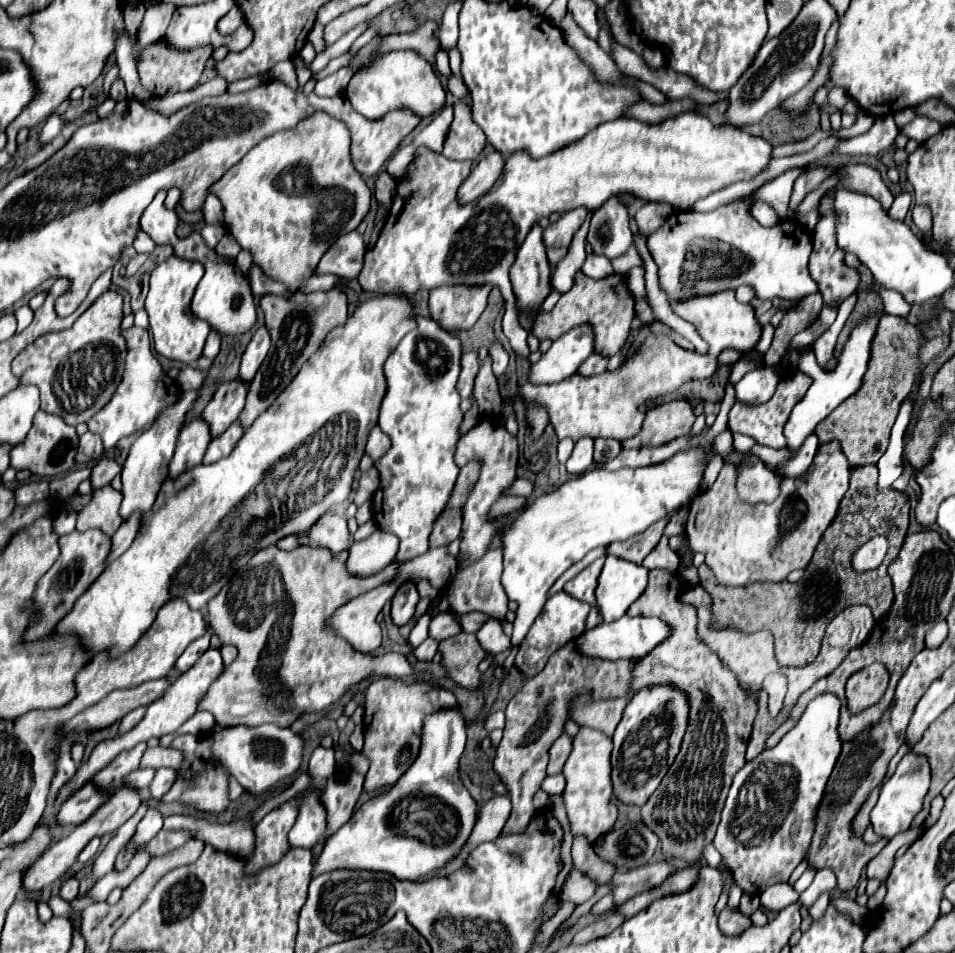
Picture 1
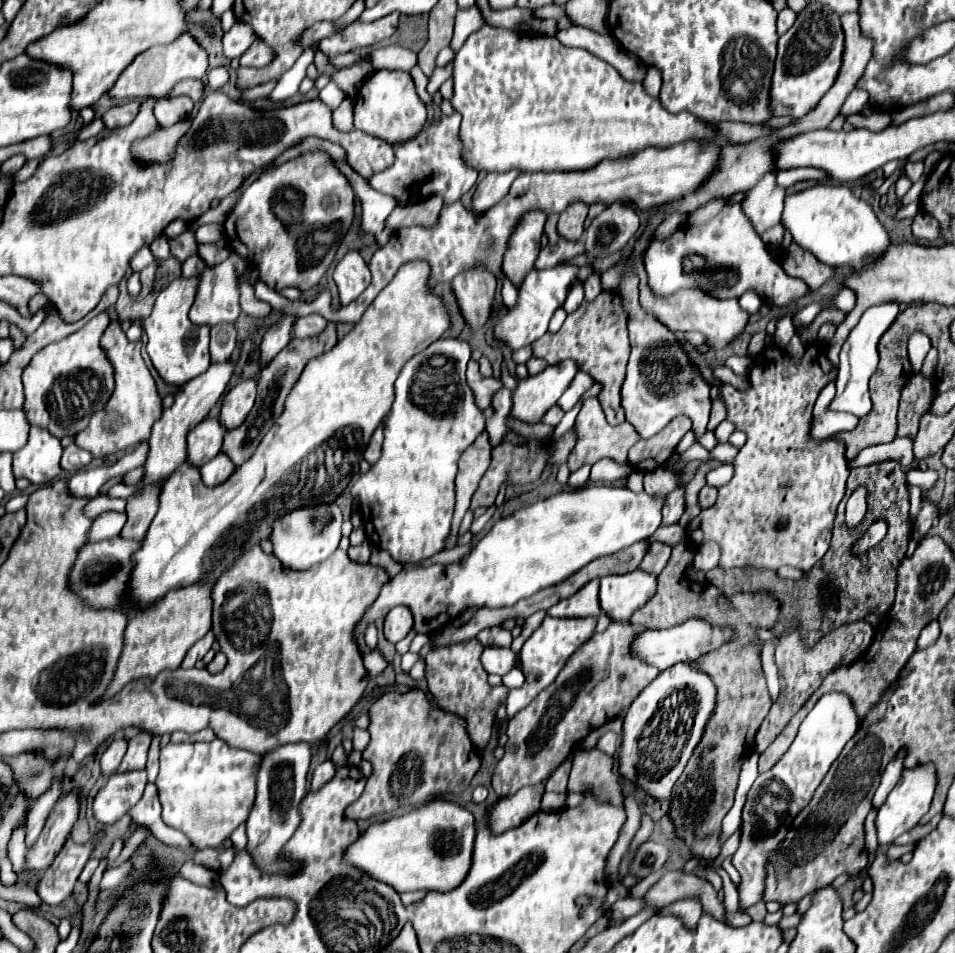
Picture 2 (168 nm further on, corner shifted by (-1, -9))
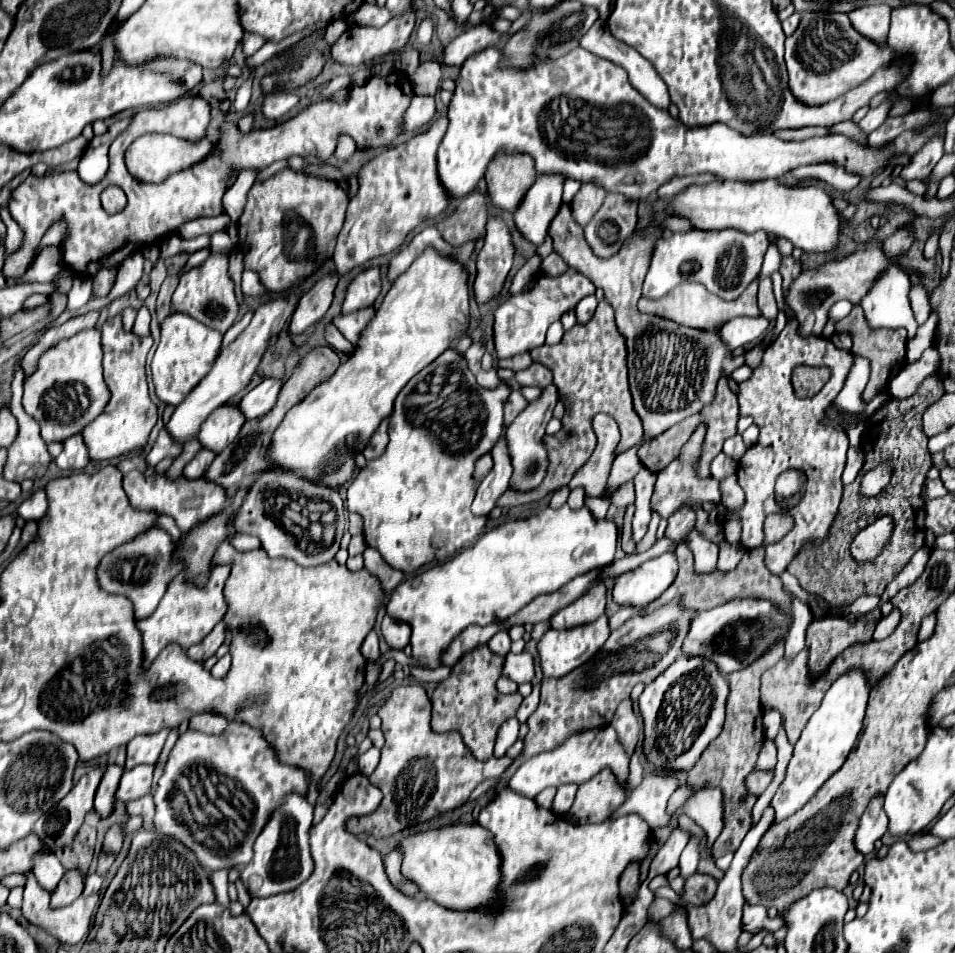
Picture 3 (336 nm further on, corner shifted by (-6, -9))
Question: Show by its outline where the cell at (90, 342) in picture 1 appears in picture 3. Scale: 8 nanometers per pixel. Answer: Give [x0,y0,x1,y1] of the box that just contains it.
[23,327,111,443]

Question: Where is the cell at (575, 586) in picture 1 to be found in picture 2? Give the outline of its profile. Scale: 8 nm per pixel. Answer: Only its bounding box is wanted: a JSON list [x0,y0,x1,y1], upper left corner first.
[548,579,602,619]

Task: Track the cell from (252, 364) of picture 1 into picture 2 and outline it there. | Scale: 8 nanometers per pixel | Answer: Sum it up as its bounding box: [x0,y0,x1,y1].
[262,315,296,361]

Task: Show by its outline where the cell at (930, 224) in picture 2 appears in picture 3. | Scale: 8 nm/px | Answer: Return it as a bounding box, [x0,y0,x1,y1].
[925,229,939,259]

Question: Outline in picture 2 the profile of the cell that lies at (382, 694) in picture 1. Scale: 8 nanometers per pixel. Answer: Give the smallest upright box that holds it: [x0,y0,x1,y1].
[344,687,482,821]

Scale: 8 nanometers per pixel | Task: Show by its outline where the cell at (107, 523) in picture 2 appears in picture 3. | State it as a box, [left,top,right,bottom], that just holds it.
[123,471,231,541]

